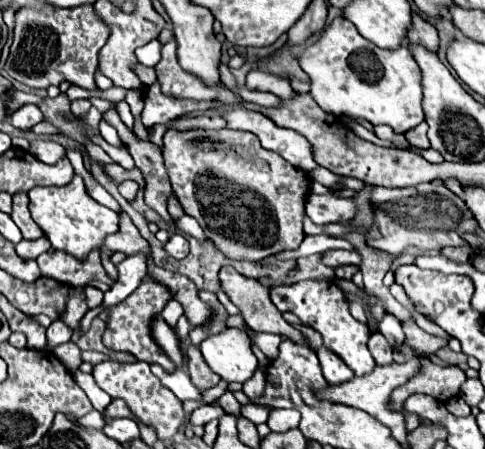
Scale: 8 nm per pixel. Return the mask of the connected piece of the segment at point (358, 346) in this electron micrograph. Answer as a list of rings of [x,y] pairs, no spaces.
[[[302,280],[298,284],[290,284],[290,286],[286,286],[286,284],[274,286],[270,290],[270,298],[278,310],[292,310],[302,320],[302,324],[316,328],[324,336],[324,346],[330,348],[334,354],[338,354],[348,364],[348,368],[352,368],[352,372],[356,376],[366,376],[368,372],[372,372],[376,362],[368,354],[370,350],[366,348],[366,342],[372,334],[370,326],[358,322],[350,314],[350,302],[336,284],[326,282],[326,280]]]

